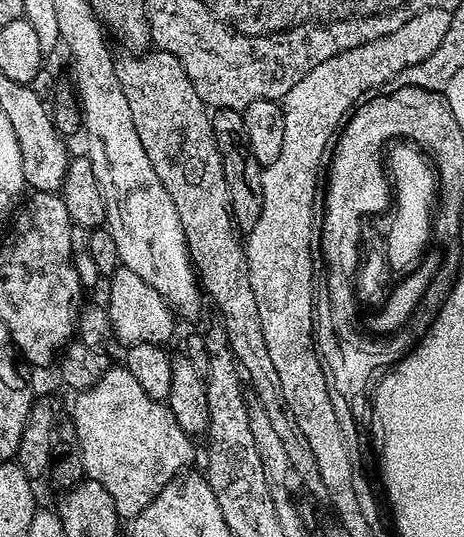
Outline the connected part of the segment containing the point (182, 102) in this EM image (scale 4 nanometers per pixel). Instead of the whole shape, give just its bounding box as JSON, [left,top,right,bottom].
[116,49,328,497]

